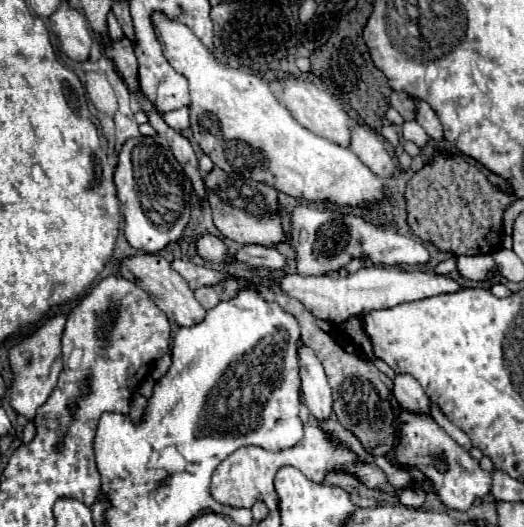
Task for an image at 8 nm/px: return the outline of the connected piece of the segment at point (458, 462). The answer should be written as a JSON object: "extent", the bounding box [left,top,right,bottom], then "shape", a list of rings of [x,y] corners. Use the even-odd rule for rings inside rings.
{"extent":[394,409,492,511],"shape":[[[402,409],[398,415],[398,443],[394,445],[394,463],[400,467],[416,467],[422,471],[436,487],[440,501],[446,507],[468,511],[474,503],[474,499],[484,497],[490,491],[492,475],[488,471],[480,469],[480,463],[462,449],[428,413],[408,413],[408,409]]]}

